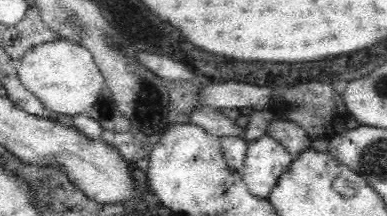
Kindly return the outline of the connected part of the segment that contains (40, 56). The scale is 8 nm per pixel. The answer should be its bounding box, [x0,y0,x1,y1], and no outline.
[17,38,106,119]

